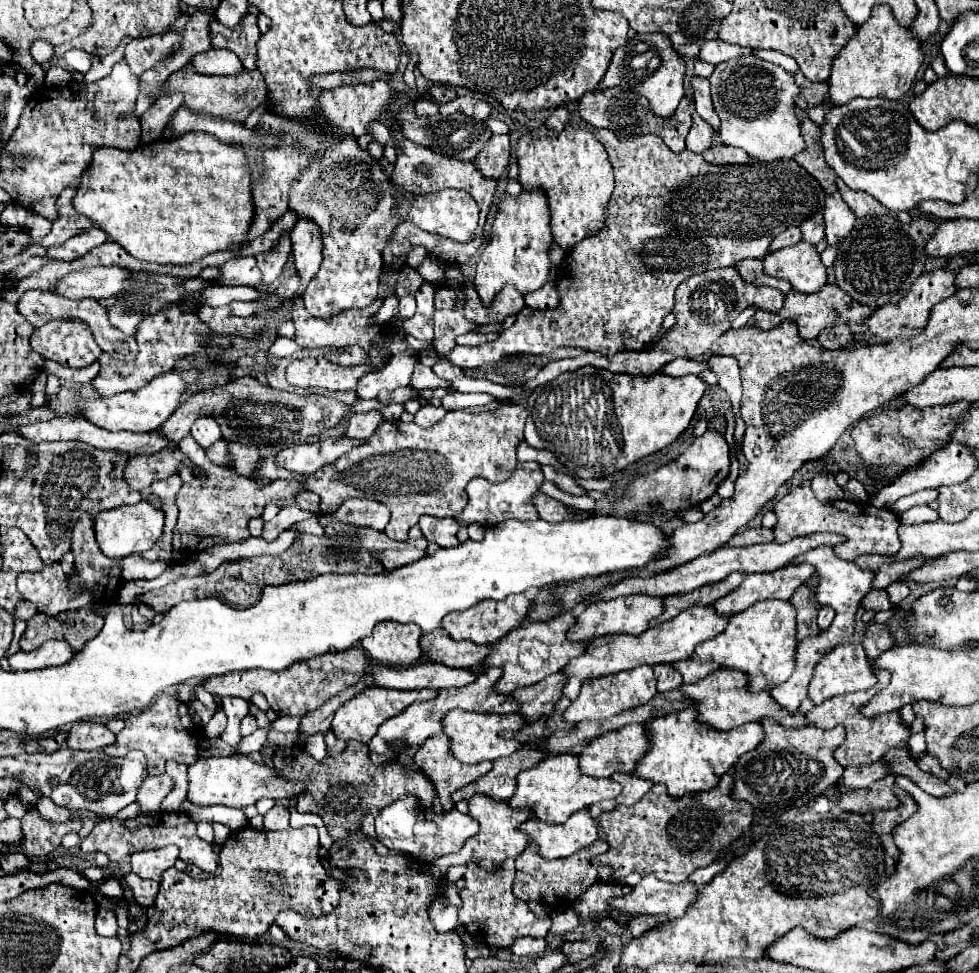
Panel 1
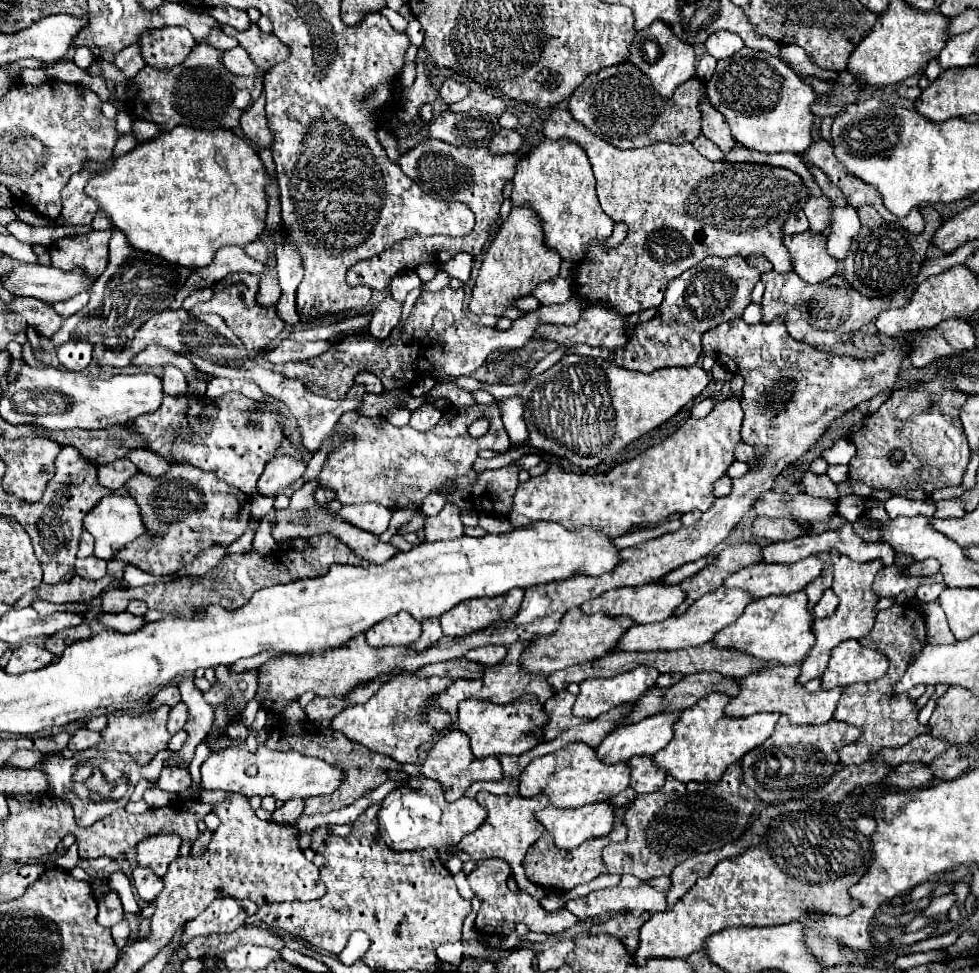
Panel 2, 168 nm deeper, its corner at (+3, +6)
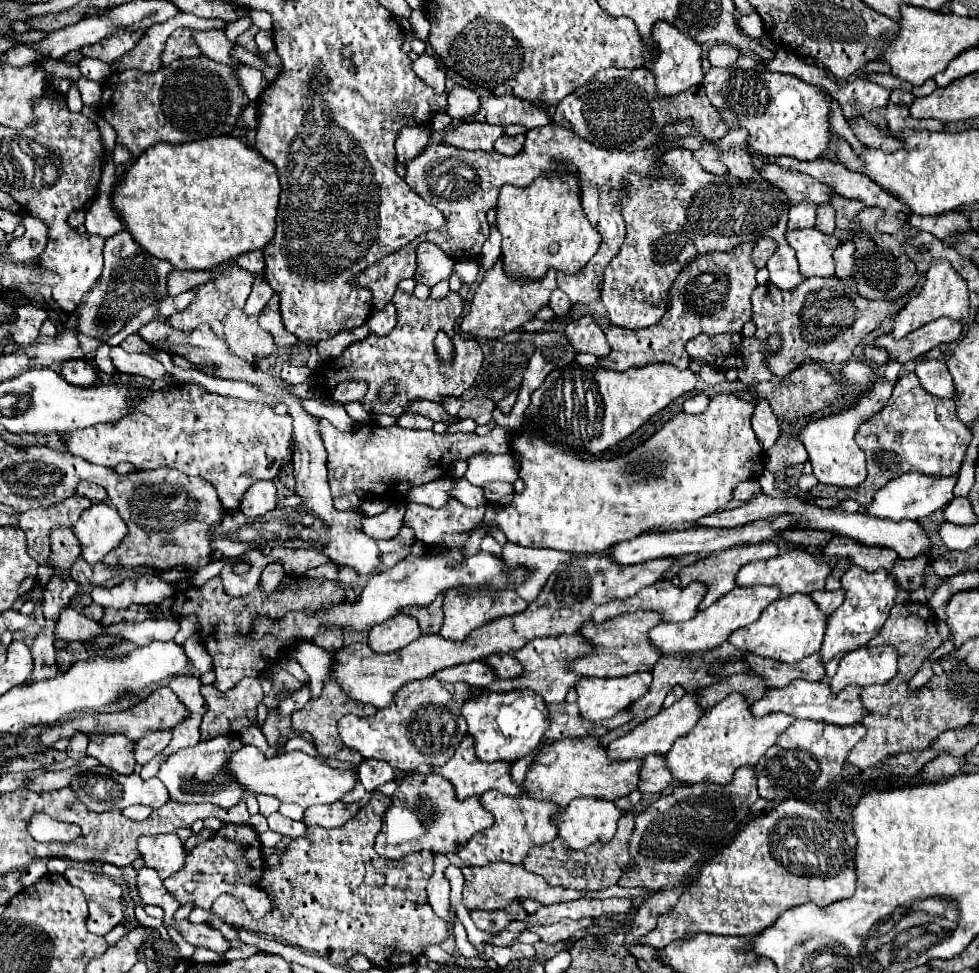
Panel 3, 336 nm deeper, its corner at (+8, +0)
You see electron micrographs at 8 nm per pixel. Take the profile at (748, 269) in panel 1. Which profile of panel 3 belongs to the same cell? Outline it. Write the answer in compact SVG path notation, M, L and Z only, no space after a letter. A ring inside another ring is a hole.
M762 237L762 239L758 239L758 245L754 247L754 253L752 253L754 265L756 265L758 269L766 267L766 261L772 257L774 251L776 251L776 243L774 243L770 237Z

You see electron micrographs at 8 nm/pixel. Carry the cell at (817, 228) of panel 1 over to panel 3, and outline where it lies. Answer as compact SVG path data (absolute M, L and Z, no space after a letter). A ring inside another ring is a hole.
M830 203L820 205L818 207L818 221L816 221L816 229L820 229L822 233L832 235L836 229L836 217L834 217L834 209Z

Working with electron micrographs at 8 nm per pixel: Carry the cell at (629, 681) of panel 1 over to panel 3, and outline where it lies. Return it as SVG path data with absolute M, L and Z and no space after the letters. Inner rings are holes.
M634 673L620 679L598 679L582 677L576 685L578 707L584 719L600 723L624 711L628 705L638 701L652 683L652 673Z

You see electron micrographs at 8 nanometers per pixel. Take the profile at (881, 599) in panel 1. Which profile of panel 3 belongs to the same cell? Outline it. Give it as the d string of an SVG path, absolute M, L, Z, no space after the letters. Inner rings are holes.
M920 553L920 557L914 557L914 559L896 559L890 573L896 577L900 589L916 591L922 585L928 555L930 553Z

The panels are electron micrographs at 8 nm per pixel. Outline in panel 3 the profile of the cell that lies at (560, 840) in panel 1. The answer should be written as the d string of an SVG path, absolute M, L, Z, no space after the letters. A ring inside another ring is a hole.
M582 797L582 799L572 801L564 811L560 811L556 815L558 835L572 849L584 849L590 843L606 843L606 841L610 841L614 837L616 823L618 823L620 815L622 815L622 811L612 801Z

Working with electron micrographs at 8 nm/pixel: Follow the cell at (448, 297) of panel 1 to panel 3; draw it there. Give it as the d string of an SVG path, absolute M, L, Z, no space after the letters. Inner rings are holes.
M396 291L394 305L398 305L398 323L388 335L368 335L364 341L358 341L350 345L338 359L334 359L330 367L330 377L326 367L320 368L316 373L316 383L323 385L326 391L331 391L338 383L350 379L350 381L366 381L368 383L368 397L362 401L364 409L370 415L376 413L388 413L392 417L400 417L404 409L418 399L428 399L442 403L446 397L460 397L466 389L472 387L480 365L482 365L482 349L476 343L476 339L466 339L456 331L456 317L458 311L464 309L464 301L458 293L448 293L444 299L434 301L426 299L420 301L412 293ZM438 331L446 331L446 335L452 339L456 347L456 357L452 365L442 365L438 361L438 355L434 351L434 337ZM384 381L398 381L398 393L390 403L378 401L378 389Z

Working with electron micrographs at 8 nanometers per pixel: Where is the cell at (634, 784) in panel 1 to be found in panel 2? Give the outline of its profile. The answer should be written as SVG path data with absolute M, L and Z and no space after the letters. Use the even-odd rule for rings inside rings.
M633 757L627 763L631 767L631 787L635 793L653 793L663 787L665 771L653 767L651 757Z

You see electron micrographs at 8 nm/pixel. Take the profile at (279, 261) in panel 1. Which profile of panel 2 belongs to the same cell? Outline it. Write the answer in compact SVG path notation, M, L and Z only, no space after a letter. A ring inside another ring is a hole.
M261 241L247 243L247 245L243 247L243 251L245 251L249 257L253 257L255 261L261 261L261 263L267 263L267 259L269 259L269 251L267 251L265 243L261 243Z

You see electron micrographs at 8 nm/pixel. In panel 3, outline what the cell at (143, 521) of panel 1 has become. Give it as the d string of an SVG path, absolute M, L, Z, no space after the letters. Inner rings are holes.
M94 503L80 515L72 527L72 533L80 541L82 557L94 565L120 545L128 533L128 527L114 507L106 503Z

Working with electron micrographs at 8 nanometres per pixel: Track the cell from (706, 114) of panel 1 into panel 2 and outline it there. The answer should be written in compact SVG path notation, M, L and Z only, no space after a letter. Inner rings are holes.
M705 95L701 99L701 103L699 103L699 111L701 111L701 117L703 117L703 135L709 135L709 139L721 151L733 149L737 145L737 141L733 139L725 117L705 99Z

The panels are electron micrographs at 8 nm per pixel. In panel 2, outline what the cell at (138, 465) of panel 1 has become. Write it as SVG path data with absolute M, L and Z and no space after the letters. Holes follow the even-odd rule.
M123 457L123 459L117 459L113 463L99 465L99 483L103 487L117 491L119 487L123 487L127 483L127 479L131 479L137 473L139 473L139 469L127 457Z

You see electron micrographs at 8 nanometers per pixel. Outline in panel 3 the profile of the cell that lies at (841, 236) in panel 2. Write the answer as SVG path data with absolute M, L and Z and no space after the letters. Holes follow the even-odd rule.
M844 241L836 251L834 251L834 261L836 261L836 277L848 279L854 275L854 251L856 245L854 241Z

